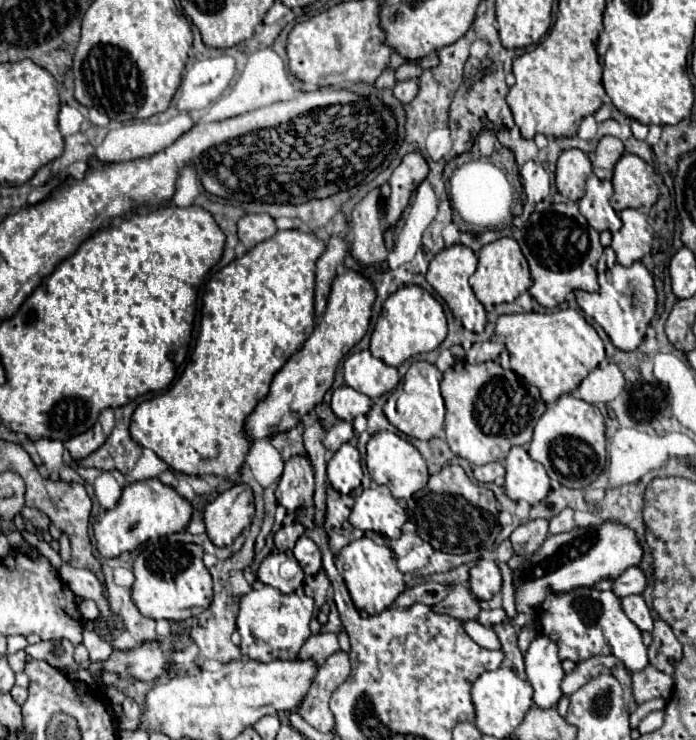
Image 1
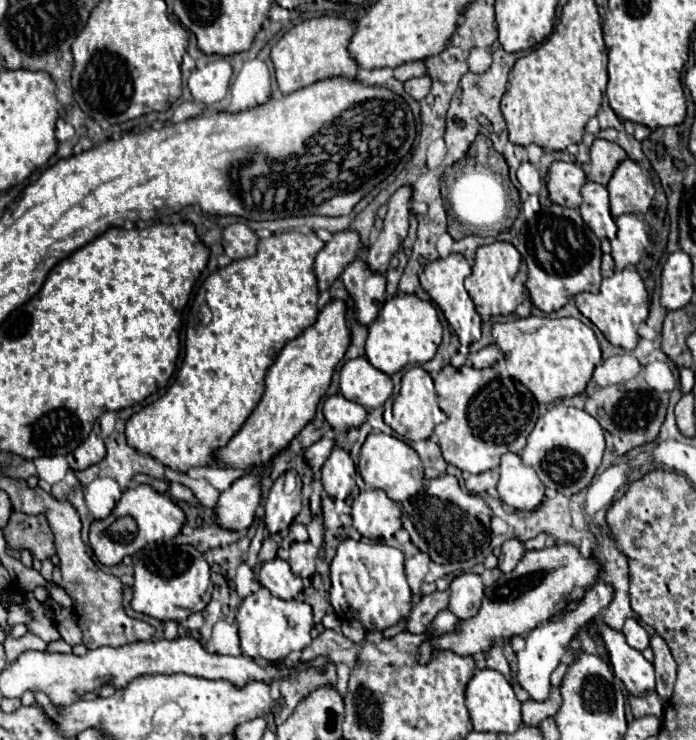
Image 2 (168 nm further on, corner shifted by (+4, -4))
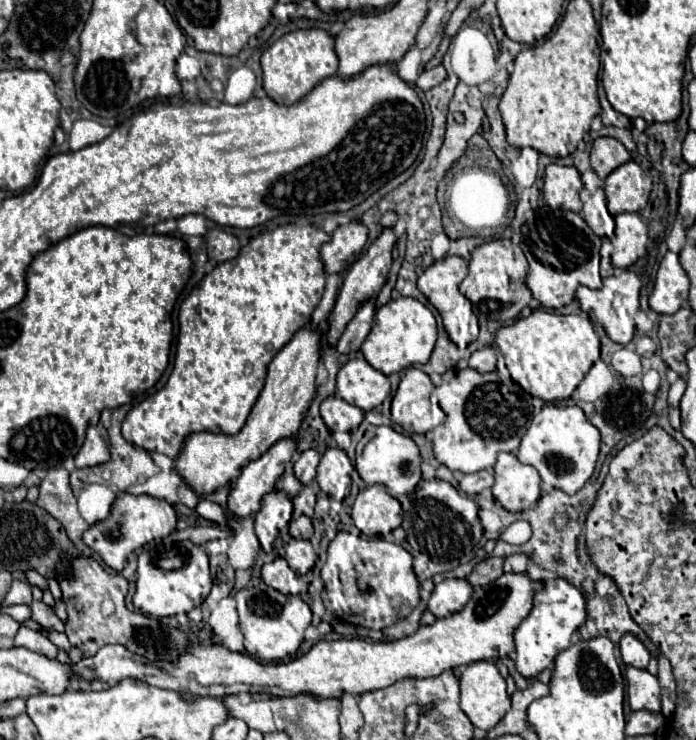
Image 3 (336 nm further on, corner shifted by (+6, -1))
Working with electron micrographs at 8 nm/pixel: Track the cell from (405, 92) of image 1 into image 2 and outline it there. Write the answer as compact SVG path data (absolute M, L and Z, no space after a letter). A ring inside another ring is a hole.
M426 74L426 76L420 76L420 78L410 78L404 86L406 86L406 92L408 92L412 98L422 100L422 98L428 96L430 86L432 86L432 80L430 80L430 76Z

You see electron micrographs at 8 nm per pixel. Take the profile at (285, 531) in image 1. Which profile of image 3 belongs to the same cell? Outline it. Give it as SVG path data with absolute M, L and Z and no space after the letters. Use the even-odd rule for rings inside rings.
M302 515L302 517L298 517L298 519L294 519L294 521L290 523L290 535L292 535L292 537L310 539L312 533L314 533L312 521L310 521L310 517L306 517L306 515Z

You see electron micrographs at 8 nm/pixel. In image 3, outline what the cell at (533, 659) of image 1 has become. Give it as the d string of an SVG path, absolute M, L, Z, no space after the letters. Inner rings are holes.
M546 579L544 589L534 595L534 607L530 615L520 623L520 627L514 633L516 641L514 663L518 673L532 681L546 667L552 667L556 655L570 647L572 633L584 625L586 617L588 613L584 605L584 593L580 593L580 589L576 589L566 579Z

